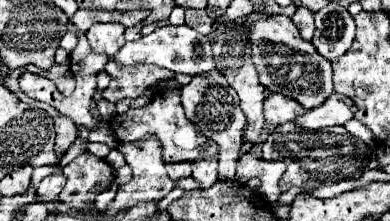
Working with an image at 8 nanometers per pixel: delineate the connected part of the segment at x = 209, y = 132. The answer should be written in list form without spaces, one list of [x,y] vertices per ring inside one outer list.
[[[213,70],[205,76],[195,76],[187,86],[183,86],[181,102],[185,108],[185,116],[199,128],[201,134],[211,138],[219,146],[219,180],[233,180],[239,150],[241,150],[243,128],[247,124],[245,114],[239,108],[237,92],[229,86],[227,78],[221,72]]]

